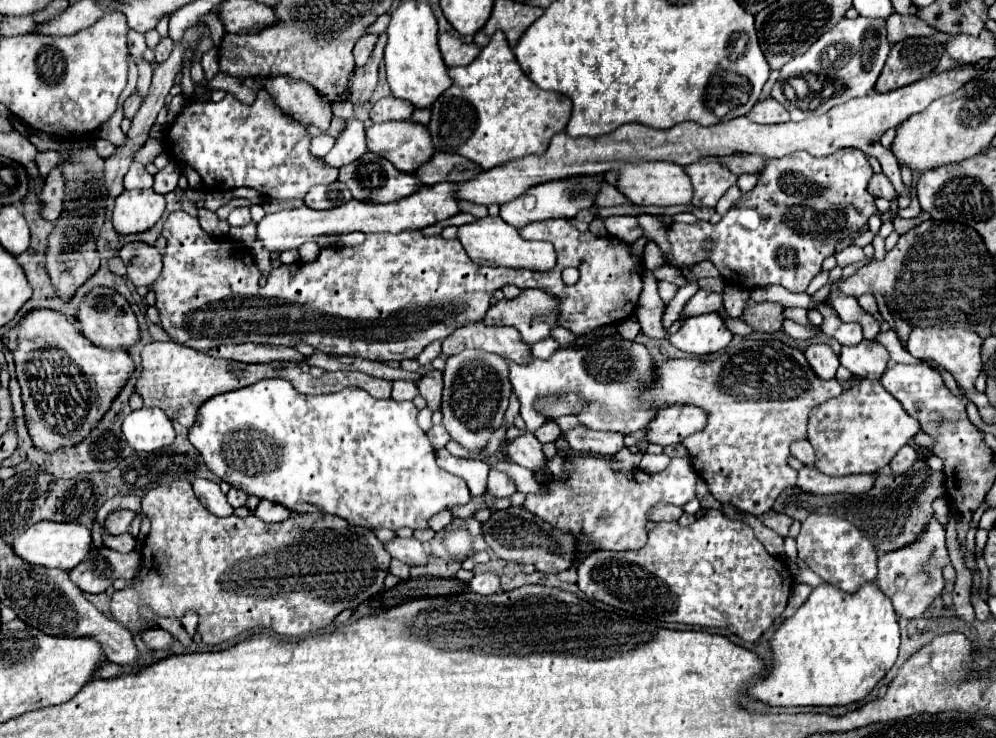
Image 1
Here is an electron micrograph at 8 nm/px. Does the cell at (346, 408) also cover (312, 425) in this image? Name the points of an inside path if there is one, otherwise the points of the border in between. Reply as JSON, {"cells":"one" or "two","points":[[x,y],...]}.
{"cells":"one","points":[[319,426]]}

